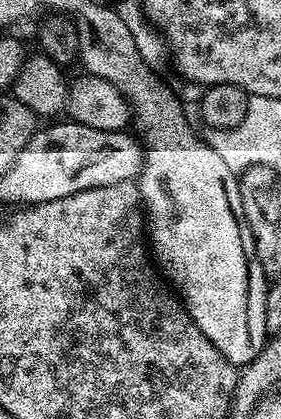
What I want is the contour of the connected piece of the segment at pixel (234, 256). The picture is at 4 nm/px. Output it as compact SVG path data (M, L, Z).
M122 20L118 22L118 34L122 34L122 42L118 42L122 58L118 62L94 62L93 77L112 83L136 111L132 126L144 147L142 172L136 185L143 203L155 206L148 214L153 261L184 303L196 328L216 344L234 367L247 366L262 351L252 346L250 336L258 334L252 334L248 321L250 276L260 266L250 266L256 260L256 244L244 216L239 175L235 167L220 160L220 152L211 148L205 137L186 123L177 96L150 74L152 66L141 58Z

